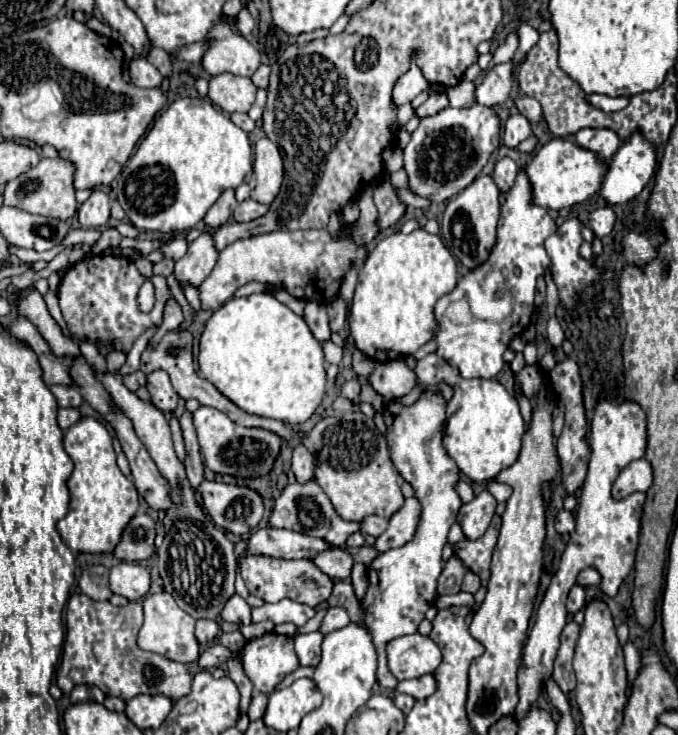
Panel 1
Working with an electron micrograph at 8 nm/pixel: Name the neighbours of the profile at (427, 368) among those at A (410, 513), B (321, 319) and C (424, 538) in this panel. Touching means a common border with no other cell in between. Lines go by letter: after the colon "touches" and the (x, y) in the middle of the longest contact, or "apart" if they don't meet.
A: apart
B: apart
C: touches (443, 444)

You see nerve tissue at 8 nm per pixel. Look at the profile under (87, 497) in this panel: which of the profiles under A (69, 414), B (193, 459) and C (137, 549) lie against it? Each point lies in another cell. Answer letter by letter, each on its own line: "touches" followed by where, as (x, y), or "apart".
A: touches (74, 423)
B: apart
C: touches (123, 530)

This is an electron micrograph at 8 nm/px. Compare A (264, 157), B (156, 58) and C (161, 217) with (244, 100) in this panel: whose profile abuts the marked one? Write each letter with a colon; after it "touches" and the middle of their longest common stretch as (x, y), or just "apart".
A: apart
B: apart
C: touches (217, 107)

